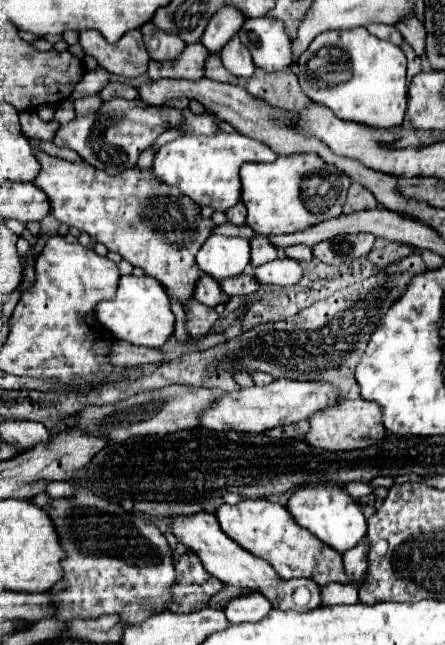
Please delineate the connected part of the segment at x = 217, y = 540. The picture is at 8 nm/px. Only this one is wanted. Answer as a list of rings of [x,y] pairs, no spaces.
[[[213,513],[175,515],[173,517],[173,533],[177,535],[177,539],[183,541],[183,545],[187,549],[193,549],[199,555],[203,567],[211,575],[221,579],[225,585],[243,587],[243,589],[261,593],[263,597],[269,599],[273,609],[281,609],[281,611],[291,611],[291,609],[293,611],[311,611],[311,609],[321,605],[321,587],[315,581],[311,581],[311,579],[291,579],[291,581],[281,579],[263,559],[251,555],[249,551],[239,547],[233,539],[229,539],[221,531],[221,527],[217,523],[217,517]]]

